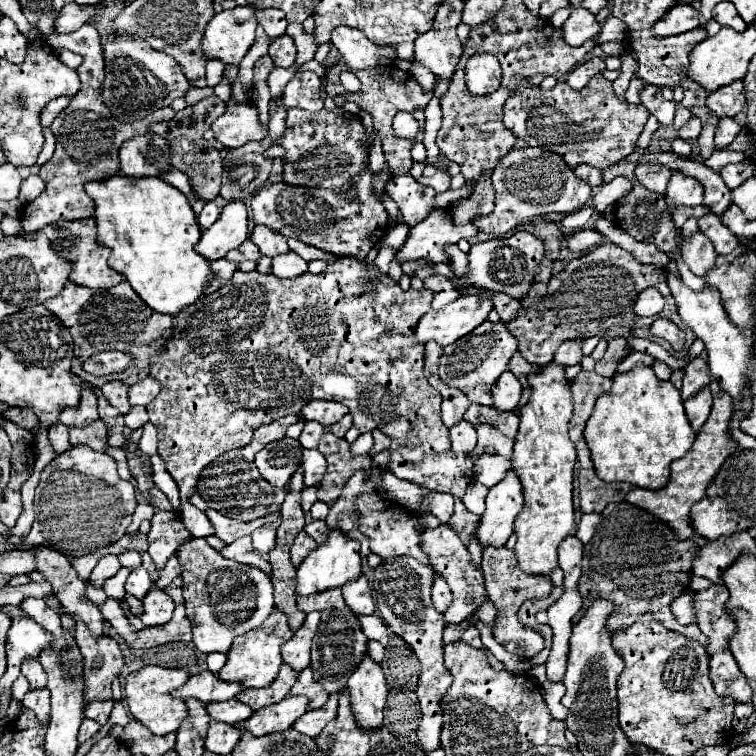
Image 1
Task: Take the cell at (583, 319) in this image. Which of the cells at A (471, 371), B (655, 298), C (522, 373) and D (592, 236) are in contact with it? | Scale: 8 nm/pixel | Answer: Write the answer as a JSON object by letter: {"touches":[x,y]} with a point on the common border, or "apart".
{"A":{"touches":[512,334]},"B":{"touches":[638,295]},"C":{"touches":[528,360]},"D":{"touches":[590,247]}}

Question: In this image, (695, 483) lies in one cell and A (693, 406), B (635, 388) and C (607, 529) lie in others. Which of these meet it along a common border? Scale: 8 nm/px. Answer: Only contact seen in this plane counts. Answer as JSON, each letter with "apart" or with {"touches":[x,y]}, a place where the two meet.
{"A":{"touches":[710,409]},"B":{"touches":[669,469]},"C":{"touches":[658,517]}}

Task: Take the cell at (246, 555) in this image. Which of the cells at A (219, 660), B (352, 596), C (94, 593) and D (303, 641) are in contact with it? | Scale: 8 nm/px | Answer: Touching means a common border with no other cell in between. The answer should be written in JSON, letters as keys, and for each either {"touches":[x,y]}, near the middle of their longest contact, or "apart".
{"A":"apart","B":"apart","C":"apart","D":"apart"}

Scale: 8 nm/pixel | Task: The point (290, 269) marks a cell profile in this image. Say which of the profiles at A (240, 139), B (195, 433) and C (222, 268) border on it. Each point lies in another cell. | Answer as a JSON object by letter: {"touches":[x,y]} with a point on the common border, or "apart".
{"A":"apart","B":{"touches":[288,277]},"C":"apart"}

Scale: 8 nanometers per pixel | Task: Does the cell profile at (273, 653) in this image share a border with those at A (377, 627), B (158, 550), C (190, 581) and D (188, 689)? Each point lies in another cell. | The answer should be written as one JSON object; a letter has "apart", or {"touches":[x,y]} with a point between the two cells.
{"A":"apart","B":"apart","C":{"touches":[249,630]},"D":{"touches":[230,681]}}

